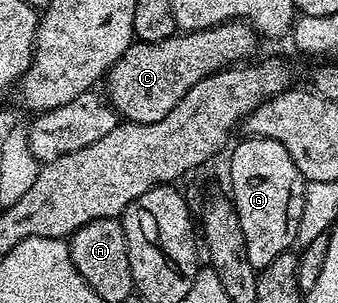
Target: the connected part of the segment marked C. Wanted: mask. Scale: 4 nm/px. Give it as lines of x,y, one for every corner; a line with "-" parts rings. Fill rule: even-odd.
240,21
221,22
211,30
182,32
159,42
135,40
104,79
104,86
110,89
108,101
125,121
156,124
156,120
164,120
188,96
192,84
218,70
253,59
258,42
260,38
254,27

